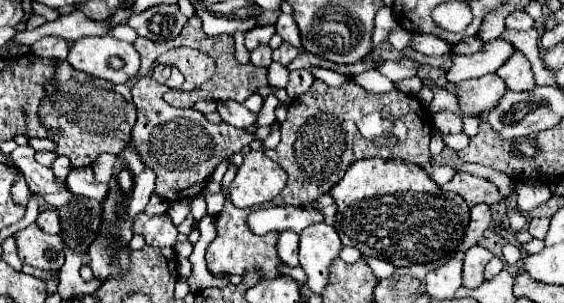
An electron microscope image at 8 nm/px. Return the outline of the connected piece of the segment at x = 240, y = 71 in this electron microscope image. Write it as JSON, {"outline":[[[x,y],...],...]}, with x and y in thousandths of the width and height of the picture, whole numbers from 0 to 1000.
{"outline":[[[340,53],[330,73],[330,86],[323,92],[319,119],[309,125],[309,132],[298,132],[298,139],[266,139],[259,125],[245,125],[238,139],[238,152],[241,152],[241,165],[248,172],[252,191],[277,191],[287,172],[294,172],[301,158],[312,158],[312,152],[340,152],[340,158],[351,158],[351,165],[365,172],[369,185],[376,185],[383,198],[383,244],[376,251],[376,264],[369,264],[365,277],[358,277],[355,290],[348,290],[340,304],[323,304],[323,297],[298,304],[298,337],[305,350],[316,350],[316,356],[337,356],[351,330],[376,330],[376,323],[379,330],[422,330],[422,337],[433,337],[447,304],[454,304],[457,290],[475,284],[475,224],[457,224],[457,218],[447,218],[447,211],[422,211],[418,191],[415,191],[415,125],[411,119],[369,125],[358,106],[355,59],[348,59],[348,53]]]}

